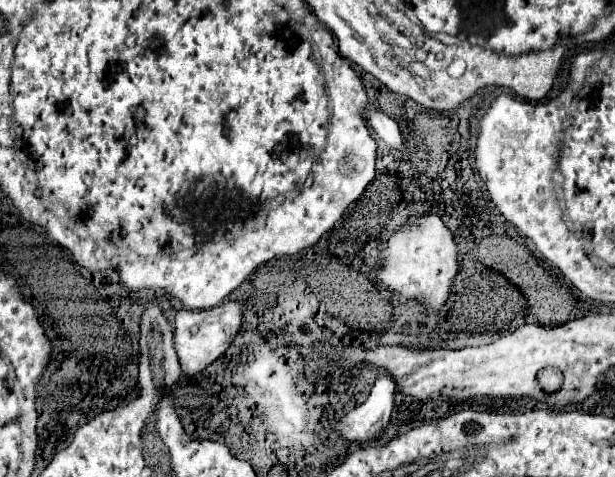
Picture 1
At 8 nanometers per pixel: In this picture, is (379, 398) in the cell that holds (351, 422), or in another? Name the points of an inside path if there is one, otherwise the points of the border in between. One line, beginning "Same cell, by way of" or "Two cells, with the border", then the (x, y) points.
Same cell, by way of (364, 411)

